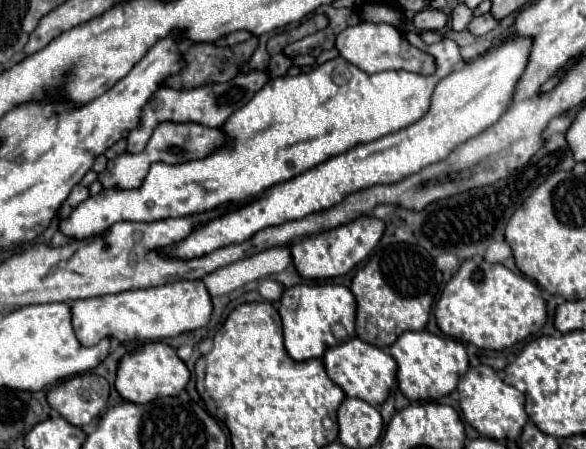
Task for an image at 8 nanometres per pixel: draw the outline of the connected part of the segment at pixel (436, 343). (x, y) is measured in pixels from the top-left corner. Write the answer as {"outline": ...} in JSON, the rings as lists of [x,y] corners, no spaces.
{"outline":[[[424,330],[403,332],[397,342],[389,348],[391,356],[397,360],[397,382],[401,392],[411,400],[439,400],[451,394],[459,378],[469,370],[469,356],[459,340],[441,337]]]}

